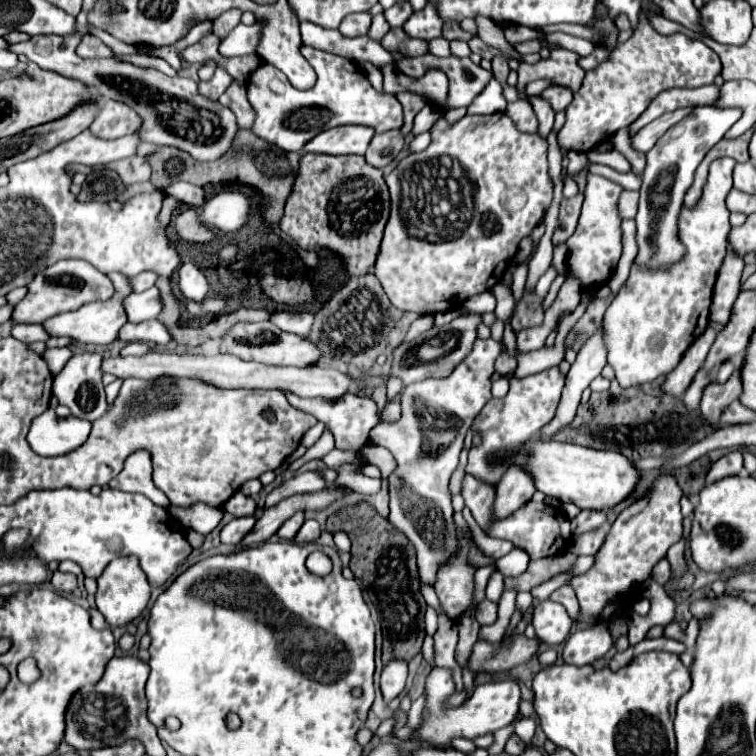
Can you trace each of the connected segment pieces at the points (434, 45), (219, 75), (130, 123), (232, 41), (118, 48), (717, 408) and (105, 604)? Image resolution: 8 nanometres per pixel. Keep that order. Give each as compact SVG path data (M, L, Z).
M443 37L429 41L429 53L438 57L449 56L451 54L449 42Z
M218 66L218 68L216 68L216 74L214 74L208 82L200 82L198 88L200 88L200 92L202 92L206 98L218 100L220 94L224 94L224 90L230 86L230 82L232 82L232 76L230 76L222 66Z
M104 100L100 102L98 114L90 124L90 132L102 140L122 138L140 128L140 116L122 102Z
M238 24L222 42L220 42L220 56L244 56L244 54L254 54L254 46L258 46L258 40L260 40L260 30L262 26L252 24L252 26L244 26L244 24Z
M88 24L88 33L100 38L108 47L117 54L138 54L136 47L125 44L110 36L107 32L98 30Z
M738 368L734 370L734 374L726 384L710 384L702 396L702 406L700 406L706 426L718 428L722 410L726 410L726 406L730 406L730 402L734 402L740 396L740 392L742 392L742 384L740 384Z
M134 556L114 558L106 566L104 574L98 578L96 606L104 614L106 624L110 624L110 626L126 626L144 612L144 608L146 608L146 604L150 600L150 592L152 592L152 588L150 588L148 580L146 580L146 574L142 572L142 568L138 564L138 558L134 558Z

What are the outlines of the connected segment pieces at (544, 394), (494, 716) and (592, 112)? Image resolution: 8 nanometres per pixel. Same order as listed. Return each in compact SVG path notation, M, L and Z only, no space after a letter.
M558 366L546 368L526 378L510 378L510 392L500 400L492 398L474 420L474 432L482 432L482 444L470 450L466 472L494 486L502 478L506 466L500 462L490 462L490 456L514 454L524 442L532 440L538 434L538 430L546 426L550 418L554 418L554 410L558 408L562 396L562 386L564 386L564 374L560 372Z
M434 668L426 680L426 694L428 694L428 712L424 716L422 726L416 730L416 740L420 744L436 742L436 744L450 744L452 738L464 736L464 738L476 738L482 734L492 734L504 726L508 726L516 714L520 712L520 686L514 680L504 680L504 682L488 682L484 686L478 686L474 696L460 704L458 708L444 708L444 702L450 694L454 694L454 680L450 676L450 670L446 668Z
M640 14L634 36L628 42L618 44L604 62L586 72L582 88L566 108L566 124L558 132L558 144L566 150L586 153L609 141L620 128L630 126L660 92L712 84L720 70L718 54L706 44L690 40L684 34L658 34L646 16Z

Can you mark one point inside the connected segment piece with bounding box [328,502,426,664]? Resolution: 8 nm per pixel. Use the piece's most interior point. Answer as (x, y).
(381, 556)

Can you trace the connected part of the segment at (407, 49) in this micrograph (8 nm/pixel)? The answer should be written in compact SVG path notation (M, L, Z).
M390 28L390 32L380 40L380 44L388 50L388 52L398 52L398 54L404 54L406 58L410 56L420 56L420 54L426 54L428 52L428 42L422 42L420 38L410 38L402 28L394 30Z

